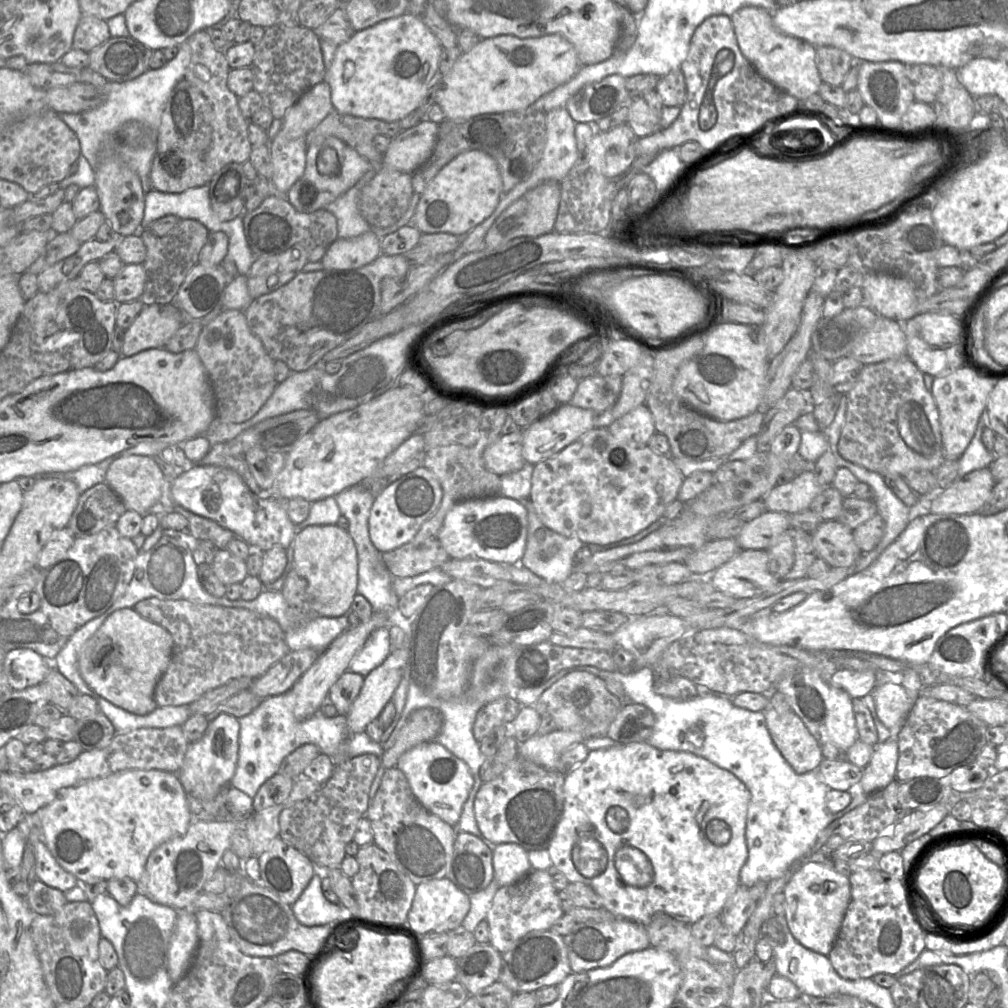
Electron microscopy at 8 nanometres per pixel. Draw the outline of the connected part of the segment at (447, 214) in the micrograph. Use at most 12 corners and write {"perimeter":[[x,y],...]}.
{"perimeter":[[481,150],[446,164],[408,226],[466,235],[494,212],[503,182]]}

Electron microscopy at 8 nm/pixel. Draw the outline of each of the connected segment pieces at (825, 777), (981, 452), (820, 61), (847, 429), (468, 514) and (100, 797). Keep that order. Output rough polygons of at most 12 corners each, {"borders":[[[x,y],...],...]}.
{"borders":[[[823,758],[819,778],[830,789],[847,791],[863,769],[849,761]],[[987,406],[958,459],[958,478],[988,468],[996,457],[982,442]],[[830,46],[818,47],[822,82],[841,86],[854,58]],[[908,356],[863,366],[838,451],[904,476],[945,461]],[[523,502],[456,503],[439,540],[449,558],[519,563]],[[125,770],[37,811],[79,884],[129,878],[194,820],[177,774]]]}

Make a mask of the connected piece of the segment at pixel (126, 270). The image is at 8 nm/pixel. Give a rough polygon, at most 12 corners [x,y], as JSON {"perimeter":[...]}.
{"perimeter":[[127,264],[113,278],[114,301],[140,298],[142,264]]}

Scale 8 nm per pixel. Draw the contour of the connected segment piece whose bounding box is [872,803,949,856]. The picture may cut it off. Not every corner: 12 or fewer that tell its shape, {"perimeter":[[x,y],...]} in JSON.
{"perimeter":[[937,804],[896,820],[872,841],[872,853],[901,851],[949,814]]}

